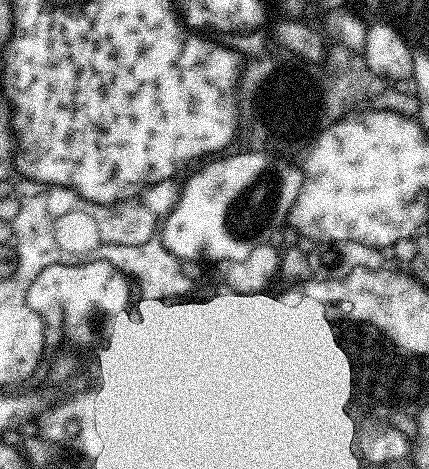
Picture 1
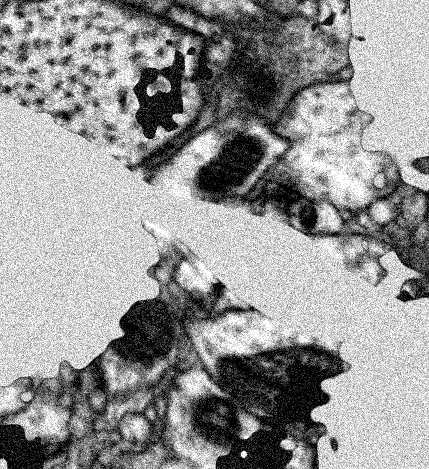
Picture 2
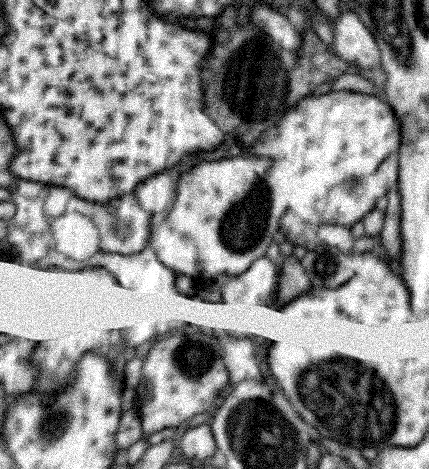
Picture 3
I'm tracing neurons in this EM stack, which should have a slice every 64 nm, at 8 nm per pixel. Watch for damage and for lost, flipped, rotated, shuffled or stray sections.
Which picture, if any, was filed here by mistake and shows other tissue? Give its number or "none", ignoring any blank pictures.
none

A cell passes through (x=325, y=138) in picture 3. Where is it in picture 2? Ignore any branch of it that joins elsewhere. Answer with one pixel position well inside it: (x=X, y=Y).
(x=351, y=139)

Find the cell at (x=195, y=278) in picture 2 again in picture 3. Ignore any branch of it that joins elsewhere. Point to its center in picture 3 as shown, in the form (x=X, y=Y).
(x=244, y=294)

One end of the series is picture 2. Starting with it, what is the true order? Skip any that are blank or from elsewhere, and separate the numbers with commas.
2, 1, 3

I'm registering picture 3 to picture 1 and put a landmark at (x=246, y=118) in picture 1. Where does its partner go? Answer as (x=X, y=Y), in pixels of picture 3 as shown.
(x=214, y=96)

